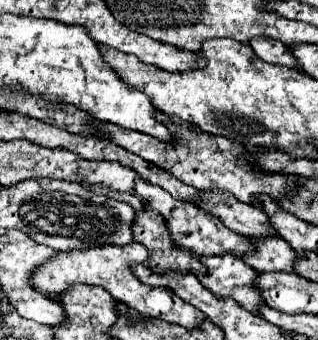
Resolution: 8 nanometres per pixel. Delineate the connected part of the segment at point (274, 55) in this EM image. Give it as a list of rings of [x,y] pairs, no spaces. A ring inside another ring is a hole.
[[[256,37],[256,41],[250,41],[254,53],[266,61],[266,63],[276,63],[276,65],[284,65],[284,67],[290,67],[290,69],[302,69],[298,59],[290,53],[290,49],[280,43],[280,41],[272,41],[272,39],[262,39],[262,37]]]

